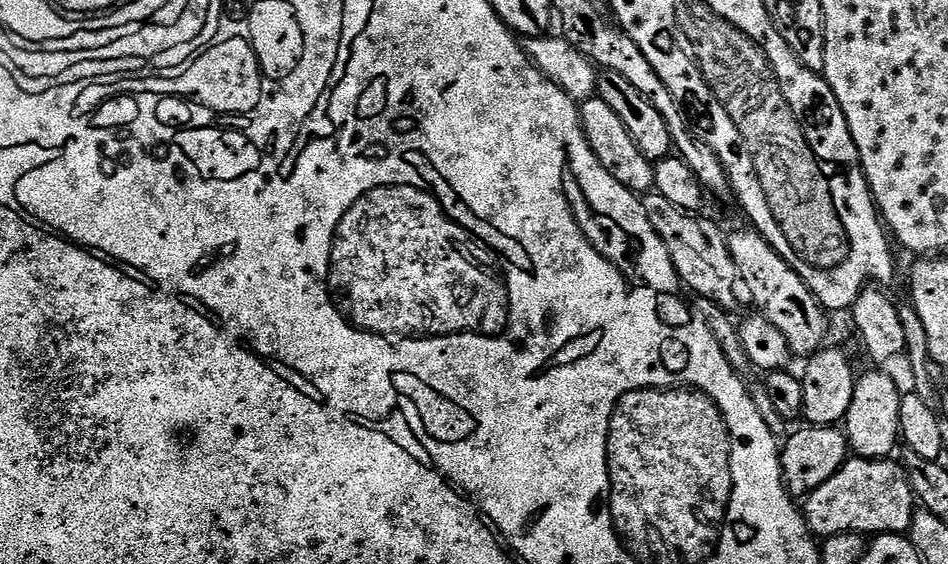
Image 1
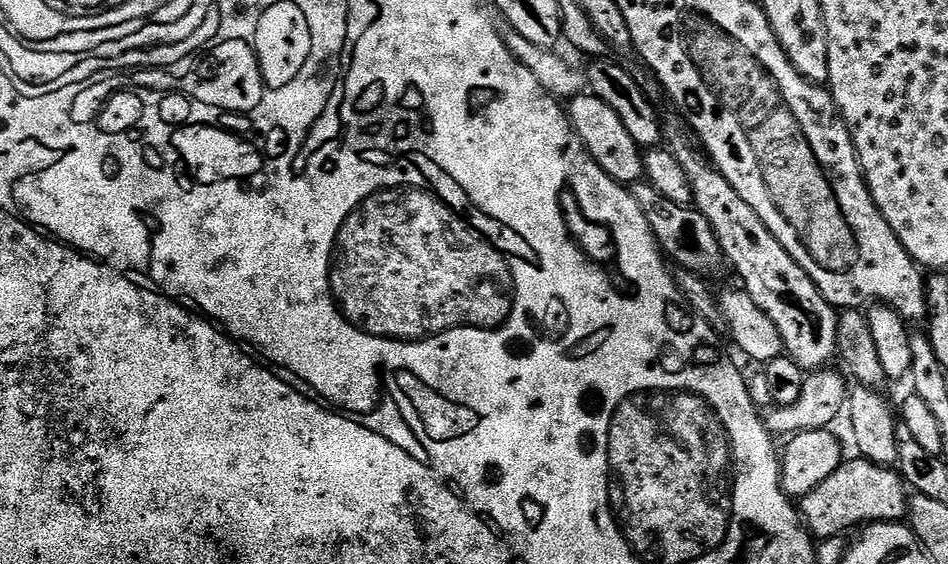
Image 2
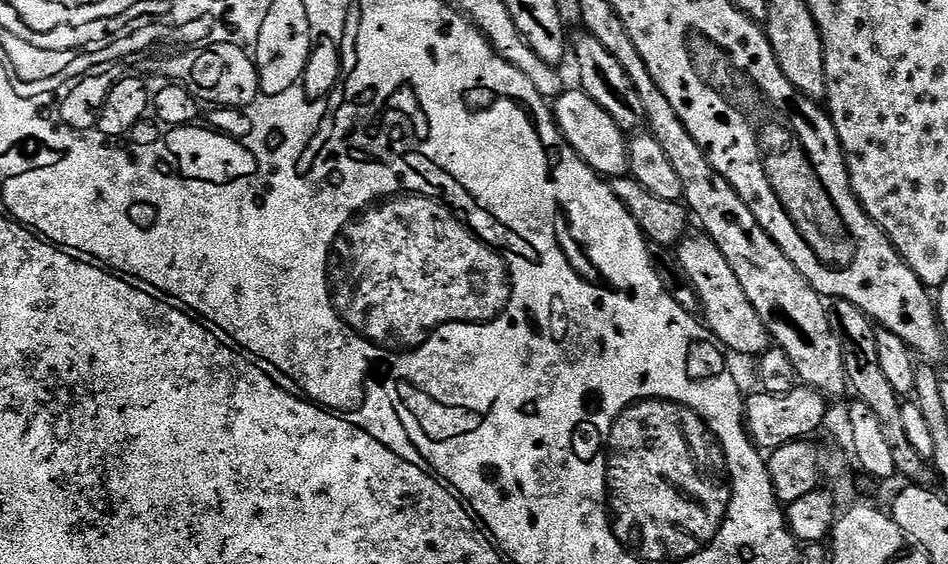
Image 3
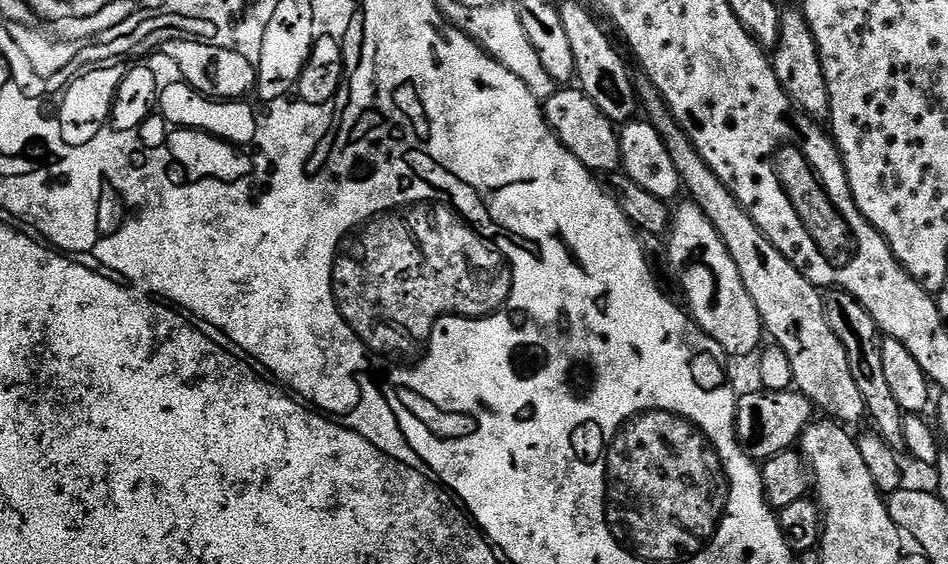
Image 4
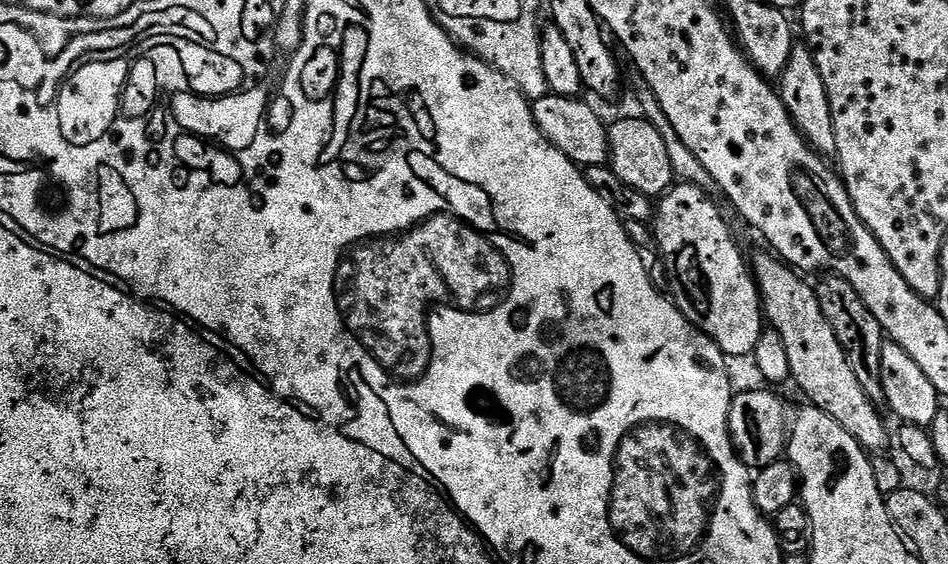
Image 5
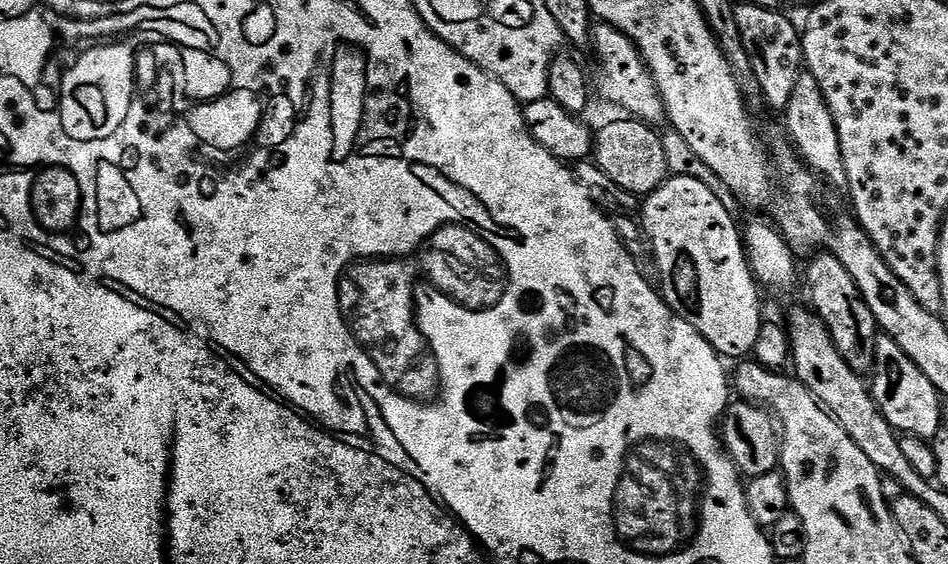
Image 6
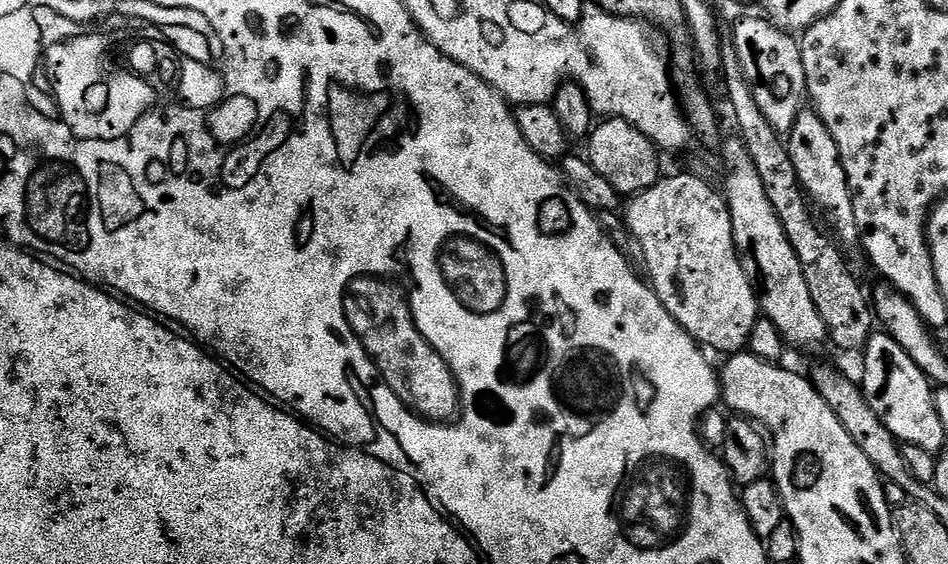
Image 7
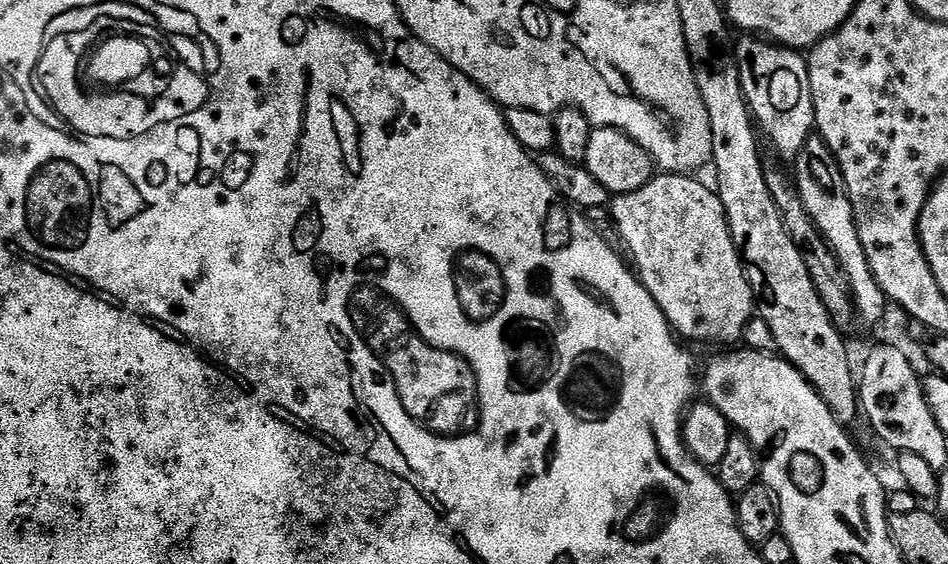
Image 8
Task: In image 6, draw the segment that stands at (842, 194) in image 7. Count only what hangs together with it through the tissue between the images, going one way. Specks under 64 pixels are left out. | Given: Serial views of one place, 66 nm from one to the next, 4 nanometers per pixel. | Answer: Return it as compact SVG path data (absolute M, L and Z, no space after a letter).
M807 70L801 71L794 86L794 94L790 94L790 102L787 108L783 109L782 116L788 123L788 136L792 139L793 146L800 151L801 158L805 160L801 161L831 187L843 189L848 179L842 162L842 142L838 142L838 126L834 126L834 114L830 114L830 106L818 82Z

